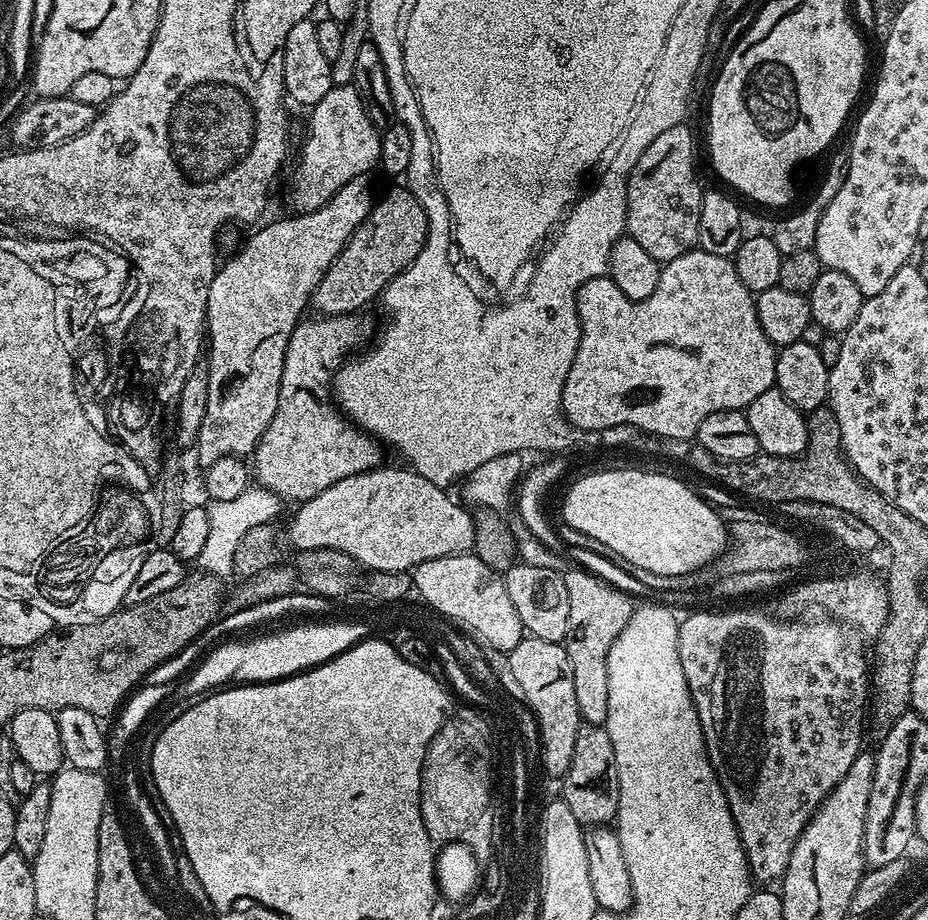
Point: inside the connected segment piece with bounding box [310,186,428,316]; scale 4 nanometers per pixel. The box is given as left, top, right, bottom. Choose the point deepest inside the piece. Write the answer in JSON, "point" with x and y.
{"point":[387,241]}

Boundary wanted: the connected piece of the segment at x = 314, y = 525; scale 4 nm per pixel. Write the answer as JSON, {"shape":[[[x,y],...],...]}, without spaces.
{"shape":[[[381,466],[342,478],[342,482],[334,482],[334,486],[322,490],[322,494],[314,494],[314,498],[303,501],[288,524],[288,540],[296,547],[295,551],[301,553],[319,548],[342,550],[342,554],[350,554],[350,558],[373,572],[403,573],[419,567],[422,562],[430,562],[430,558],[471,553],[476,543],[473,513],[468,513],[469,509],[459,499],[451,500],[441,485],[422,478],[422,474],[407,466],[399,467]]]}

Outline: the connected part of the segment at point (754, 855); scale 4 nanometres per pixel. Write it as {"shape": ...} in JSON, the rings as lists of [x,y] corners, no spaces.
{"shape":[[[740,608],[737,612],[696,612],[693,616],[683,617],[680,620],[678,658],[682,662],[682,674],[686,674],[688,689],[700,719],[704,745],[728,799],[730,814],[736,823],[736,829],[748,859],[748,866],[752,869],[752,875],[757,881],[776,882],[783,877],[792,857],[796,839],[808,825],[808,819],[815,814],[821,802],[828,797],[828,793],[836,789],[838,782],[842,782],[846,770],[850,770],[850,762],[854,762],[854,758],[862,751],[860,735],[866,732],[866,709],[870,704],[870,664],[866,659],[865,649],[864,652],[860,649],[858,642],[860,640],[837,620],[785,619],[772,616],[767,616],[764,612],[747,612],[746,609]]]}

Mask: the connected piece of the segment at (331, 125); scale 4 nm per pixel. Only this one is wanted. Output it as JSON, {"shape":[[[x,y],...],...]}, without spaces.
{"shape":[[[337,83],[326,94],[326,98],[322,98],[322,102],[311,105],[309,112],[312,113],[308,116],[308,133],[305,134],[304,145],[300,148],[300,165],[297,166],[296,173],[292,176],[291,211],[296,214],[301,212],[313,212],[314,210],[318,210],[318,206],[326,206],[326,202],[330,198],[334,198],[334,194],[338,194],[338,190],[342,190],[342,186],[346,186],[346,182],[350,182],[353,178],[358,178],[359,176],[368,176],[369,173],[371,173],[371,168],[373,167],[375,169],[380,163],[381,129],[377,128],[374,122],[370,122],[370,114],[366,114],[366,106],[364,105],[364,100],[360,97],[360,91],[351,83]]]}

